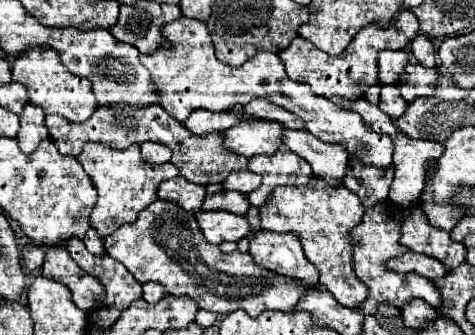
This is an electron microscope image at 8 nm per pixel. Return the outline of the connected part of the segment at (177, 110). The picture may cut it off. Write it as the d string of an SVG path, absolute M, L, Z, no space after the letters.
M187 17L167 23L163 27L163 35L171 43L171 49L157 49L151 55L141 55L141 65L149 69L153 85L159 93L159 103L173 119L179 119L183 123L193 113L193 109L227 111L235 103L247 105L253 97L265 97L285 111L299 115L305 121L307 131L317 139L331 145L343 145L349 151L349 157L361 159L365 165L373 165L379 169L393 167L391 155L395 145L391 137L387 137L385 133L373 133L373 129L363 123L359 113L341 109L329 99L313 95L307 85L291 81L283 69L283 63L279 61L279 55L261 51L241 67L225 65L215 57L207 25L203 21L193 21Z

